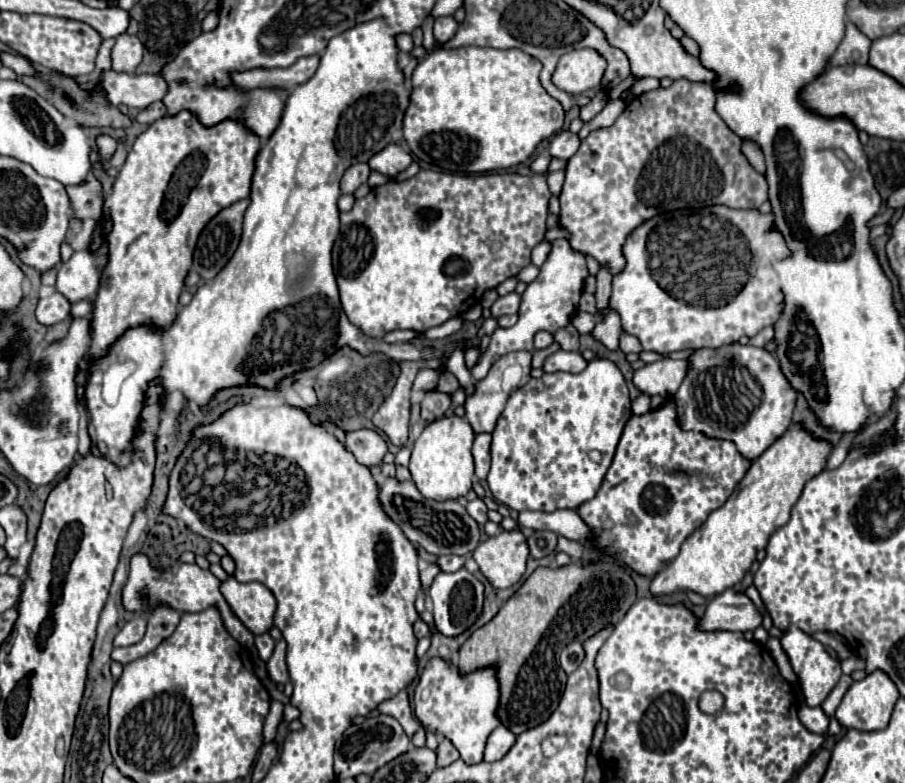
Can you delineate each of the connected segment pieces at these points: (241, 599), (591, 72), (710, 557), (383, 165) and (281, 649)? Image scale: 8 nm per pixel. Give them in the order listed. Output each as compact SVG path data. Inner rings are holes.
M234 577L220 587L224 599L232 607L234 615L254 633L268 633L274 625L276 599L262 583L238 583Z
M574 49L560 57L552 83L572 95L580 95L588 89L596 89L602 79L606 61L594 49Z
M800 425L790 427L762 457L752 461L732 497L720 509L712 511L706 523L682 543L678 557L652 579L650 593L660 597L676 591L694 591L702 597L714 597L736 587L754 563L756 553L766 547L770 535L788 523L802 487L826 467L828 455L830 443L812 439Z
M390 143L388 147L384 147L380 153L376 153L368 165L372 171L378 171L382 175L388 177L396 177L398 173L402 173L408 165L412 163L410 153L406 153L404 149L400 149L396 143Z
M278 641L274 655L270 657L270 661L266 663L266 669L272 677L274 683L288 683L288 669L286 669L286 641Z

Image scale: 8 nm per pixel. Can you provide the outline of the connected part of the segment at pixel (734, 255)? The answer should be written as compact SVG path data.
M714 205L712 213L694 213L690 209L684 211L674 211L666 215L658 215L642 227L634 229L630 233L630 239L626 241L626 247L622 249L626 255L626 271L622 275L616 275L612 279L612 297L610 297L610 307L616 309L622 317L622 329L634 337L638 337L640 345L644 351L656 351L656 353L672 353L672 351L684 351L684 349L698 349L698 347L722 347L728 343L738 343L742 337L754 337L760 333L764 327L774 325L778 321L778 315L782 311L782 293L778 291L778 279L774 273L772 263L778 259L784 259L790 255L786 251L786 243L782 235L776 231L766 231L772 225L772 215L762 215L760 211L742 211L742 209L730 209L724 205Z

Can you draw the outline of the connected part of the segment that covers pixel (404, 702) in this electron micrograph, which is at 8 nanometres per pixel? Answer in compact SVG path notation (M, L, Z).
M400 691L394 699L382 703L378 709L382 713L390 713L394 719L398 719L398 723L404 727L408 737L412 737L416 733L418 723L412 719L412 711L410 711L410 703L408 703L408 693L406 691Z

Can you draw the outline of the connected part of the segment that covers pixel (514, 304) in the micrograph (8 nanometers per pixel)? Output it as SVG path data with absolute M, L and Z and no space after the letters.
M516 291L504 295L504 297L498 297L498 301L492 305L492 317L502 317L502 315L510 315L510 313L516 313L518 307L520 307L520 295Z

